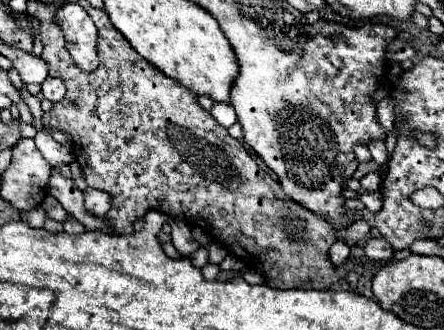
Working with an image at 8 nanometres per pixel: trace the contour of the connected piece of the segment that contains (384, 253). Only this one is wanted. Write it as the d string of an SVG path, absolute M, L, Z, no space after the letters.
M369 239L363 247L363 253L373 261L389 261L393 257L393 249L385 239Z

